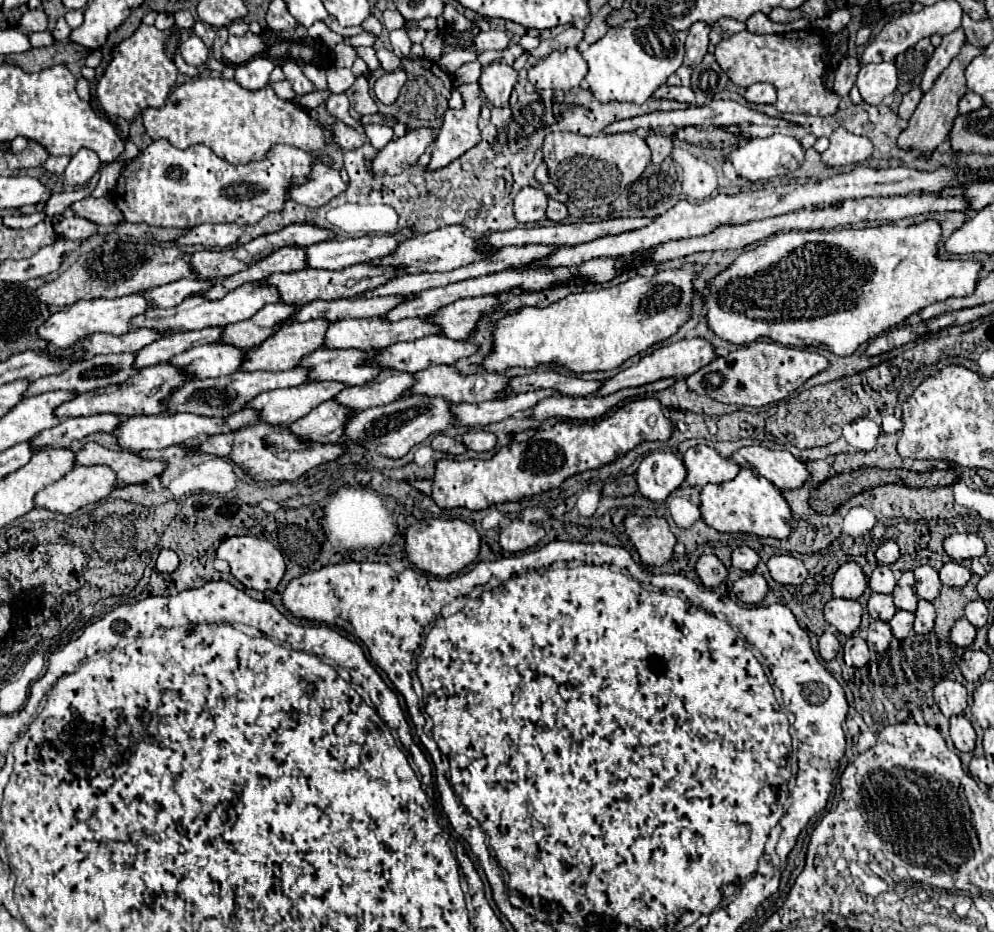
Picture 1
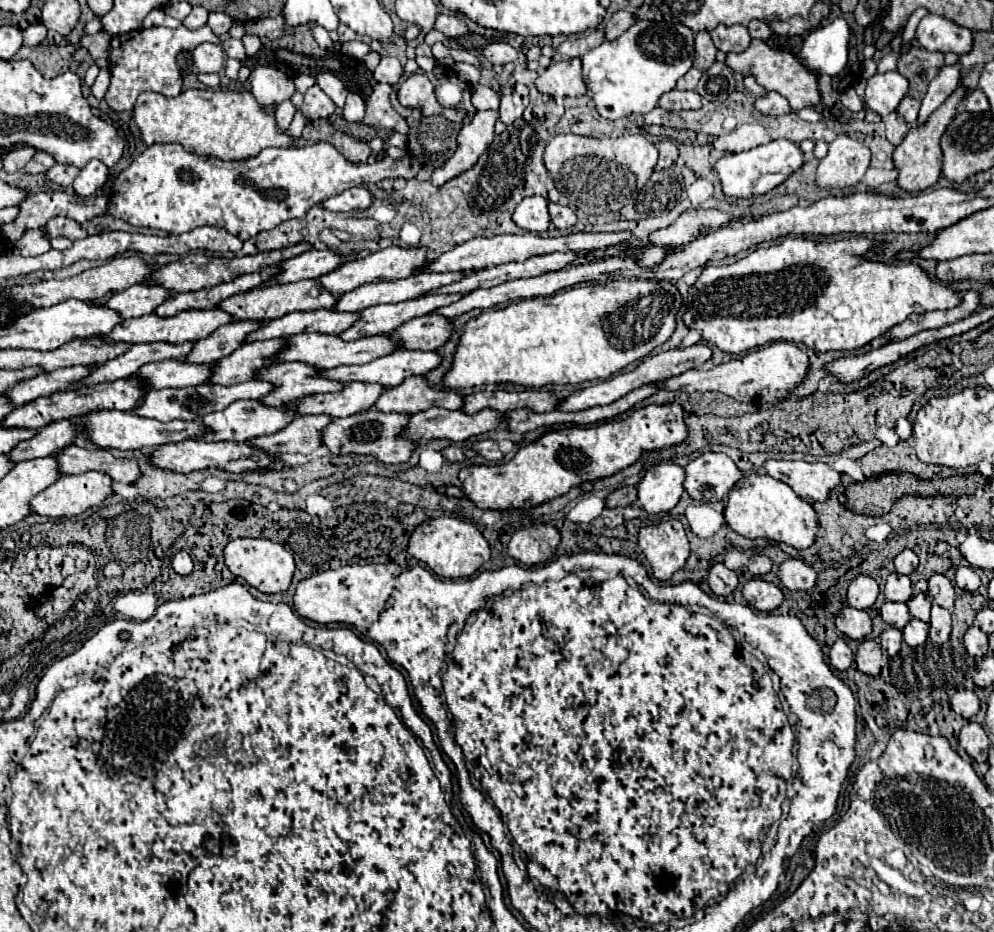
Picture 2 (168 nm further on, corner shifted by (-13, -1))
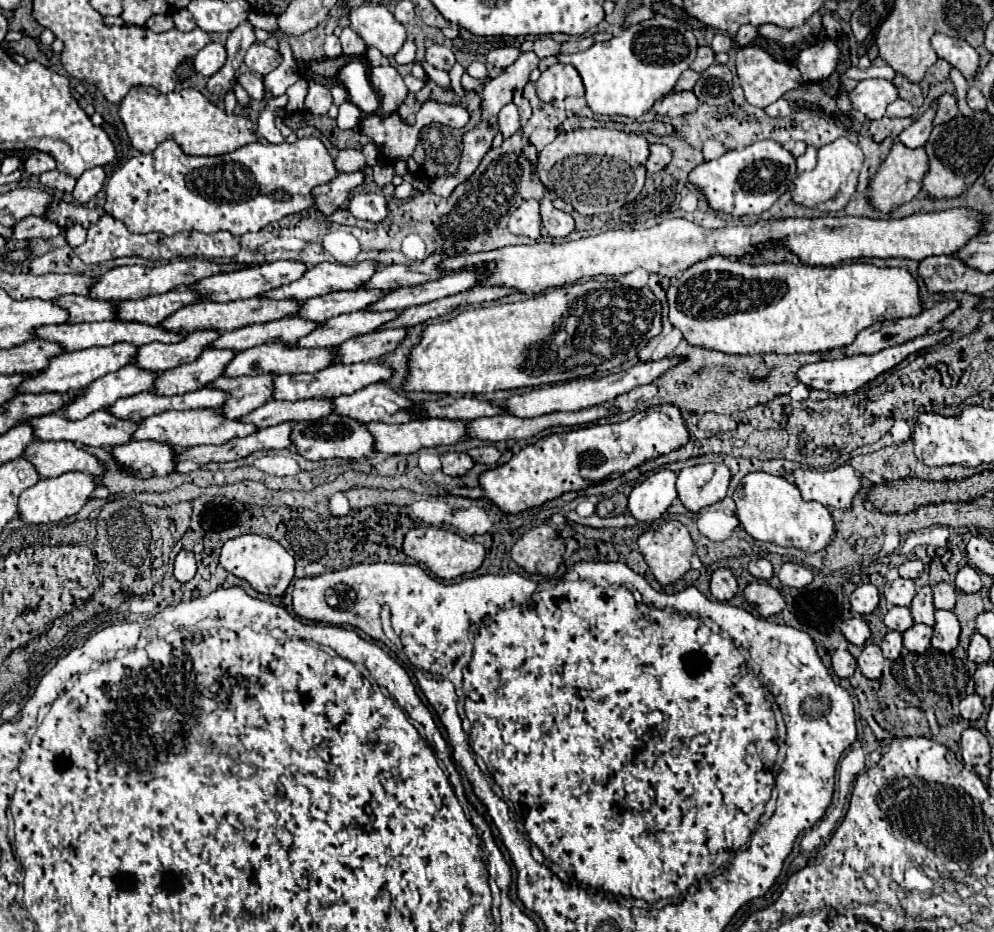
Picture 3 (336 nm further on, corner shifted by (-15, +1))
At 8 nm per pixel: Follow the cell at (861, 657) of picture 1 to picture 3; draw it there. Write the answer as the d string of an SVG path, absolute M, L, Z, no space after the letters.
M866 645L862 649L862 655L858 657L858 667L864 677L868 679L880 679L882 667L884 667L884 655L878 645Z

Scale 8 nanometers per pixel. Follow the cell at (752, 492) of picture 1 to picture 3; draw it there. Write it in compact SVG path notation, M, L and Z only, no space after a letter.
M750 473L742 479L742 485L734 493L736 515L740 525L758 541L770 541L782 547L796 547L810 553L824 549L834 535L834 519L830 511L816 503L804 501L796 485L784 477L768 473Z

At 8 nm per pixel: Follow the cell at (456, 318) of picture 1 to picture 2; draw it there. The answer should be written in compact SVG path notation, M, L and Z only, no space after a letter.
M428 313L410 319L402 327L390 333L390 337L404 349L434 351L440 349L454 333L454 321L438 313Z

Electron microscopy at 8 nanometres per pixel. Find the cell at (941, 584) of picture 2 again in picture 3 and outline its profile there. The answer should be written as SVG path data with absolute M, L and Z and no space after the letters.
M938 583L932 589L934 589L934 607L936 609L948 609L948 611L954 609L954 599L956 599L954 585Z

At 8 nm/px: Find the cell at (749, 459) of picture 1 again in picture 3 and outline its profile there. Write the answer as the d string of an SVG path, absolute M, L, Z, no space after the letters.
M840 465L832 471L798 469L792 473L794 485L806 501L818 501L832 509L850 509L854 495L860 491L860 475L850 465Z

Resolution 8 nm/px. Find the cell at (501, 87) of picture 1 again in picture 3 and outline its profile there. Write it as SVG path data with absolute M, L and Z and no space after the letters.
M514 103L506 105L500 115L498 115L498 123L500 123L500 133L504 135L504 139L512 137L518 129L520 129L520 119L518 119L518 107Z

